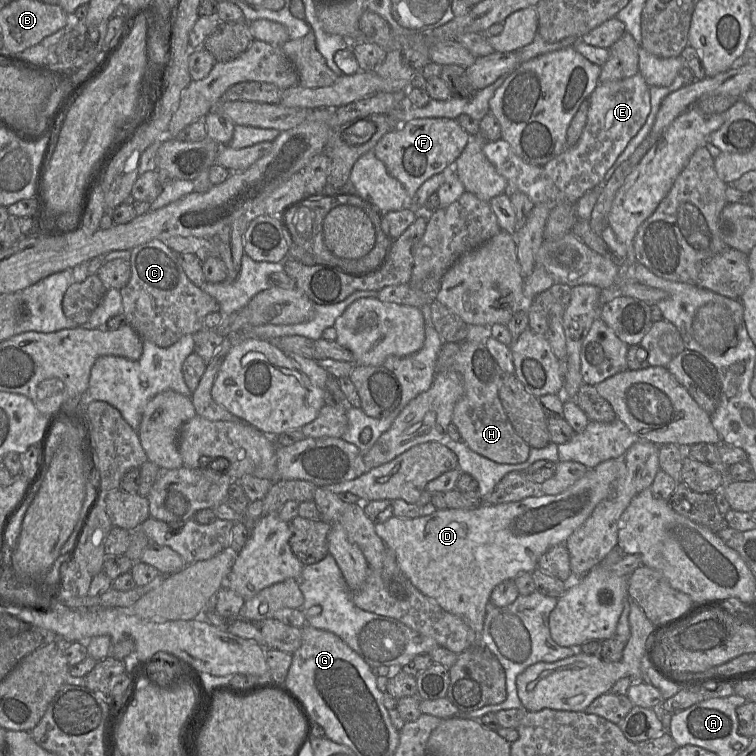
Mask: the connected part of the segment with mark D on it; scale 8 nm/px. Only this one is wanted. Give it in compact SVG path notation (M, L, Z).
M623 457L609 459L597 465L568 489L557 495L542 495L528 497L520 501L507 502L497 505L483 505L473 510L465 509L437 509L434 513L427 516L420 516L414 519L400 518L392 516L383 523L375 523L374 529L376 534L383 540L389 550L394 552L397 563L403 574L420 590L424 595L434 599L445 611L461 617L471 629L476 633L477 644L480 643L481 631L483 628L486 606L490 602L490 596L493 589L505 580L513 580L519 573L532 573L538 568L539 558L550 548L565 544L567 538L590 517L594 509L604 501L611 493L614 482L623 470Z

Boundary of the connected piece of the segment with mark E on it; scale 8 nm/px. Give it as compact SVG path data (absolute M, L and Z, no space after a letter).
M637 73L629 78L599 83L587 100L587 121L577 143L545 165L526 163L503 138L484 142L484 154L507 180L510 191L526 194L534 204L574 204L587 192L602 186L607 171L647 120L651 110L650 87Z

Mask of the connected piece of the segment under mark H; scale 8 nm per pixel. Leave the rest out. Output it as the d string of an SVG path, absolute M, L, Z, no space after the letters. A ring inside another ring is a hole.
M470 341L461 343L445 342L436 361L436 373L444 370L458 372L463 380L464 392L454 407L451 421L458 428L461 441L477 454L500 464L520 464L525 462L531 447L516 433L504 411L499 397L499 387L504 373L485 343Z

